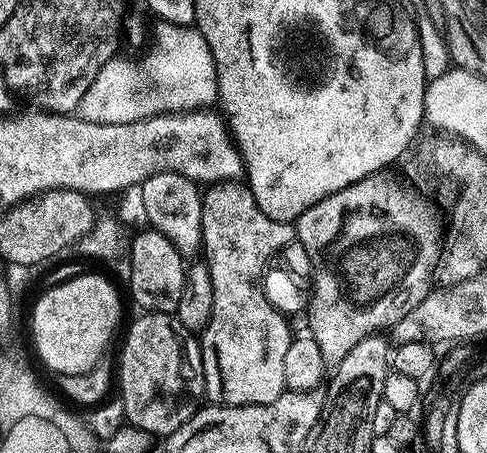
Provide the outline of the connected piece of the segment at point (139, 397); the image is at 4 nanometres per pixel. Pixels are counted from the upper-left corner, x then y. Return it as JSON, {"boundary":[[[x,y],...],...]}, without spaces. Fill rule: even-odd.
{"boundary":[[[141,313],[141,316],[129,327],[125,335],[125,344],[121,347],[121,363],[119,359],[119,398],[123,401],[125,418],[132,426],[143,429],[150,437],[164,437],[175,433],[189,420],[192,415],[200,411],[205,398],[205,378],[203,377],[203,361],[201,360],[201,345],[198,336],[187,329],[187,325],[180,323],[173,313]]]}

